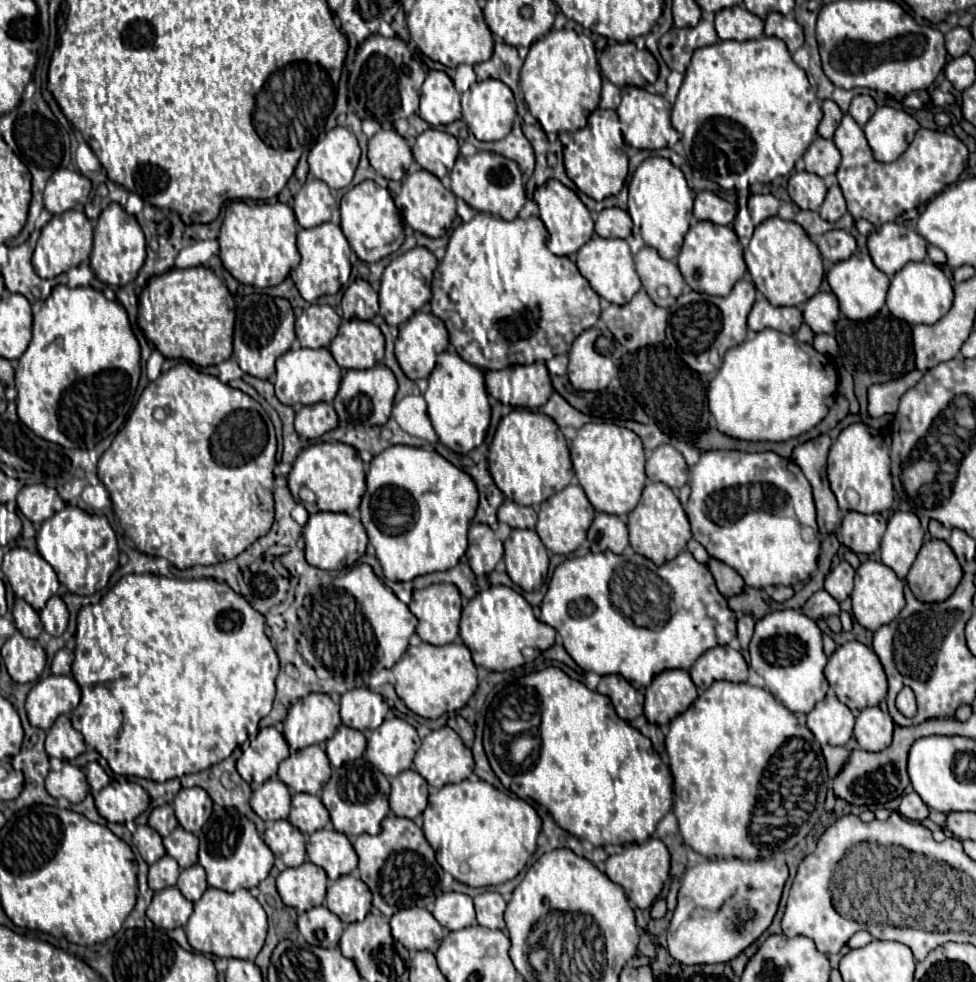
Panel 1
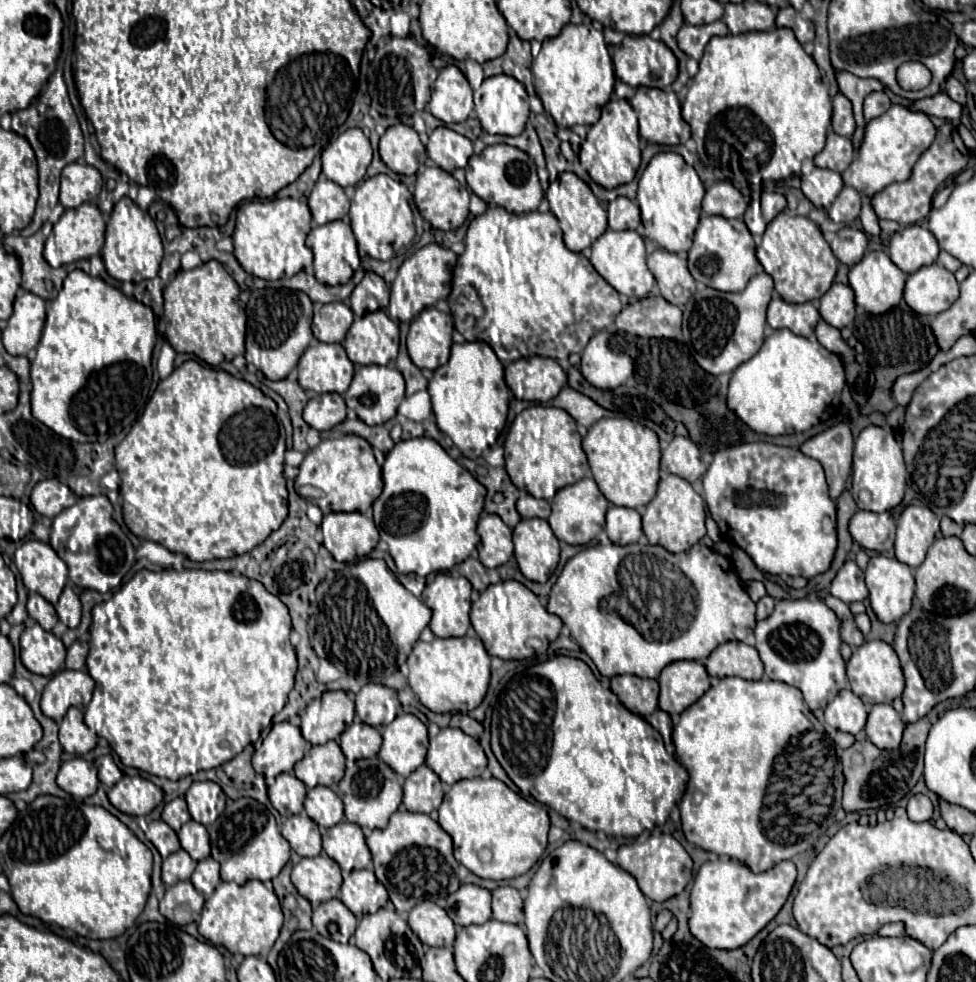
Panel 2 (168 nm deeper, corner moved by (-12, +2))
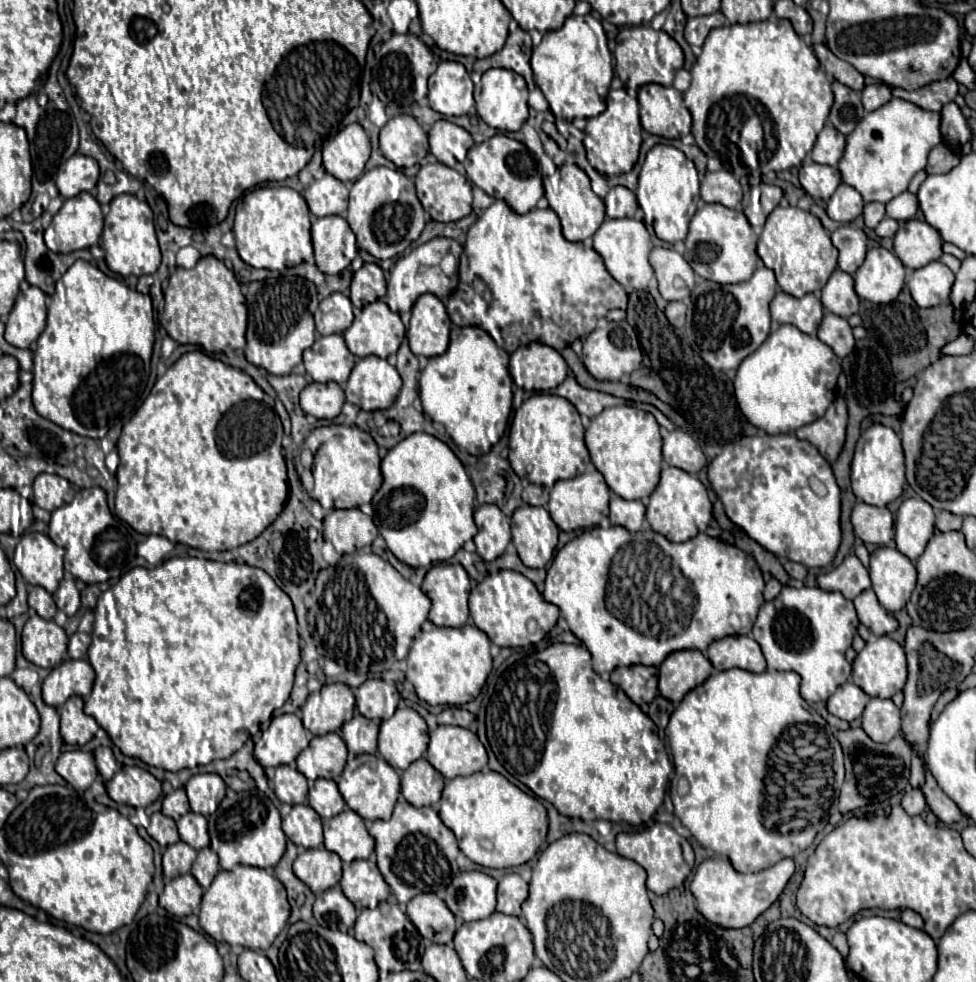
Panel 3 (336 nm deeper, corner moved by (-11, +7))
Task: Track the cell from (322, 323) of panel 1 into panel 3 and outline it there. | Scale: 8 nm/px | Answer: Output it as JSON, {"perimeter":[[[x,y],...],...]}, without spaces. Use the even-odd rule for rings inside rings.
{"perimeter":[[[333,293],[319,303],[315,311],[315,327],[321,335],[343,333],[353,321],[353,305],[347,295]]]}

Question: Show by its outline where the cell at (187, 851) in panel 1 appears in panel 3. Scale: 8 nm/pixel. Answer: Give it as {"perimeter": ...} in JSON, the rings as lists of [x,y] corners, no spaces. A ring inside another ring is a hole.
{"perimeter":[[[189,811],[177,821],[177,829],[181,839],[191,845],[193,849],[205,849],[209,847],[209,833],[207,833],[207,819],[203,815],[197,815]]]}

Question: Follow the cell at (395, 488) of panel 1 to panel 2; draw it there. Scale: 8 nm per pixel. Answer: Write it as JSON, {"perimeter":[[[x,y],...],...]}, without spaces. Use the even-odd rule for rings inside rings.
{"perimeter":[[[432,438],[398,442],[382,466],[384,490],[374,502],[374,522],[400,574],[428,576],[464,562],[480,542],[476,522],[486,490]]]}

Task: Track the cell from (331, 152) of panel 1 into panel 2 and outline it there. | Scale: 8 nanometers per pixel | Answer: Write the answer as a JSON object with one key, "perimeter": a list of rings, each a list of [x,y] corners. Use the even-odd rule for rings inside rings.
{"perimeter":[[[350,128],[338,134],[334,142],[322,152],[322,172],[326,174],[328,180],[340,184],[342,188],[356,186],[360,180],[364,180],[370,162],[372,162],[372,146],[360,128]]]}

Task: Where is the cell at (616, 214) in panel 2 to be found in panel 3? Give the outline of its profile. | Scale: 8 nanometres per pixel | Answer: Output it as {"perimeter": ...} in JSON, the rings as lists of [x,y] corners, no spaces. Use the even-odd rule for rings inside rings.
{"perimeter":[[[613,187],[605,197],[605,205],[607,205],[607,217],[611,219],[635,217],[639,209],[635,193],[629,191],[627,187]]]}

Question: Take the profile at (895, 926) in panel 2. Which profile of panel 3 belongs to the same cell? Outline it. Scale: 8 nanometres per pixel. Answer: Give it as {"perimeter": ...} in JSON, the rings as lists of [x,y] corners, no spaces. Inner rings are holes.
{"perimeter":[[[903,909],[899,919],[901,919],[905,925],[909,925],[909,927],[917,927],[917,929],[923,927],[923,919],[921,919],[915,911],[911,911],[911,909]]]}

